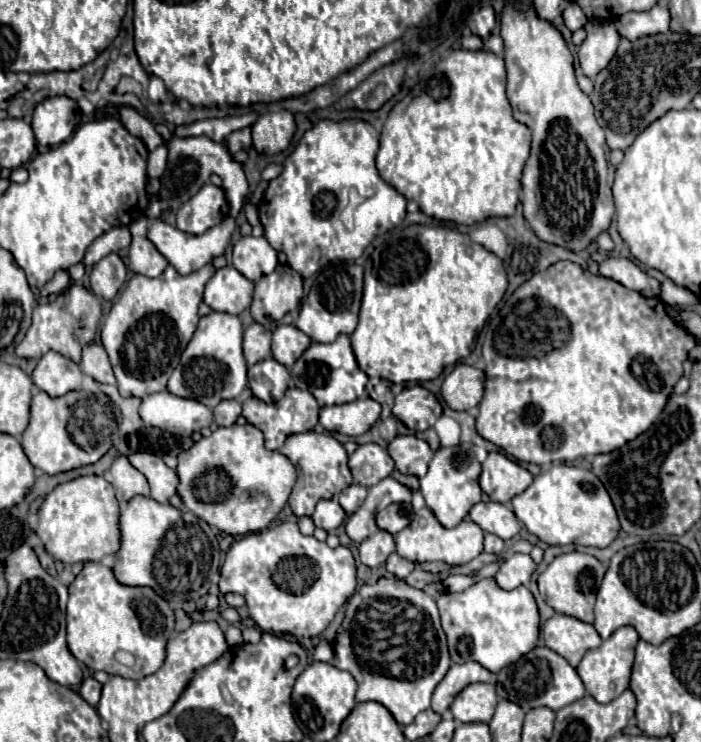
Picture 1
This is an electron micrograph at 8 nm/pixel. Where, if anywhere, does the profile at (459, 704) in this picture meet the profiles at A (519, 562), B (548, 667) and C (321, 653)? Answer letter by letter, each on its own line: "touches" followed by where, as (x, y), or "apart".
A: apart
B: touches (495, 691)
C: apart

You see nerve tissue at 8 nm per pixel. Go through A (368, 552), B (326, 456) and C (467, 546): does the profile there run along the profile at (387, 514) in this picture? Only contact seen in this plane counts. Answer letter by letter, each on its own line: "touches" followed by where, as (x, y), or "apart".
A: touches (387, 531)
B: apart
C: touches (406, 526)

